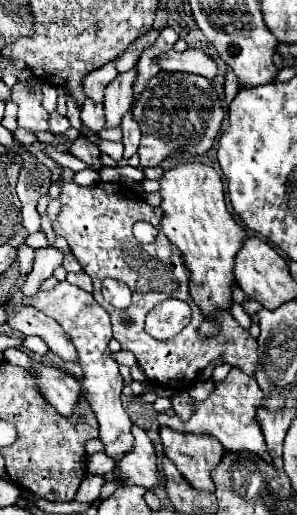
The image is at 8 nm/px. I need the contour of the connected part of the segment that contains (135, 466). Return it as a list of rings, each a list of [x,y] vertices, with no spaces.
[[[132,427],[132,435],[136,439],[134,451],[126,453],[126,457],[122,457],[122,461],[118,463],[118,471],[104,475],[104,479],[112,481],[122,471],[122,477],[128,483],[136,483],[136,485],[142,485],[146,489],[154,489],[162,481],[162,475],[158,471],[158,459],[156,459],[154,445],[148,439],[146,431],[140,427]]]

